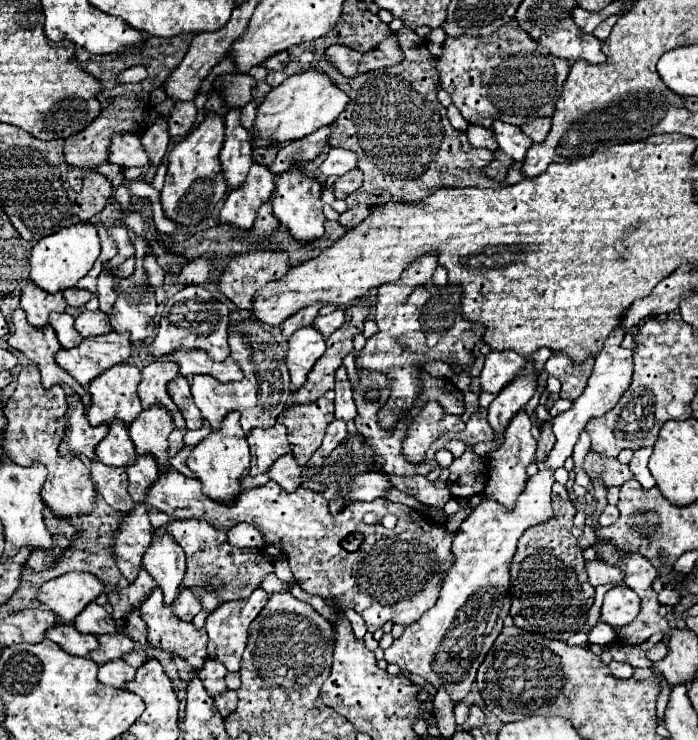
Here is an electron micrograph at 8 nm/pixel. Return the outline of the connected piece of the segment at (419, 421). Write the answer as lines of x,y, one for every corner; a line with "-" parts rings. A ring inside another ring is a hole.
427,403
419,415
413,419
409,433
405,437
403,455
411,463
419,463
425,459
425,451
429,445
445,431
462,431
465,422
459,415
445,415
443,407
437,403

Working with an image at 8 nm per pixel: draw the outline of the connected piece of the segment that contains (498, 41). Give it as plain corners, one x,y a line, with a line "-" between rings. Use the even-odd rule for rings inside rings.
517,21
501,25
489,37
447,37
437,59
439,85
451,95
453,105
465,121
491,127
495,119
523,125
535,117
551,117
569,73
569,61
553,57
547,49
531,41

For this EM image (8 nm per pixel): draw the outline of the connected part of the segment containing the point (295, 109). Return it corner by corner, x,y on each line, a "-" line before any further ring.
307,69
303,73
287,77
279,87
271,89
267,99
257,107
257,117
253,125
253,143
257,145
271,145
271,143
283,143
283,141
295,141
301,137
307,137
309,133
317,131
323,125
331,125
341,111
345,109
349,97
335,87
335,83
327,77
327,73
319,73
319,69

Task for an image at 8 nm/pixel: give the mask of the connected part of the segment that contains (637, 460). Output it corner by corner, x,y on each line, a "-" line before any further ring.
645,447
645,449
637,449
637,451
633,453
631,463
629,463
629,469
631,469
633,477
635,477
645,489
655,487
655,479
651,477
651,473
649,473
649,469
647,469
649,455
651,455
651,449
649,449
649,447

